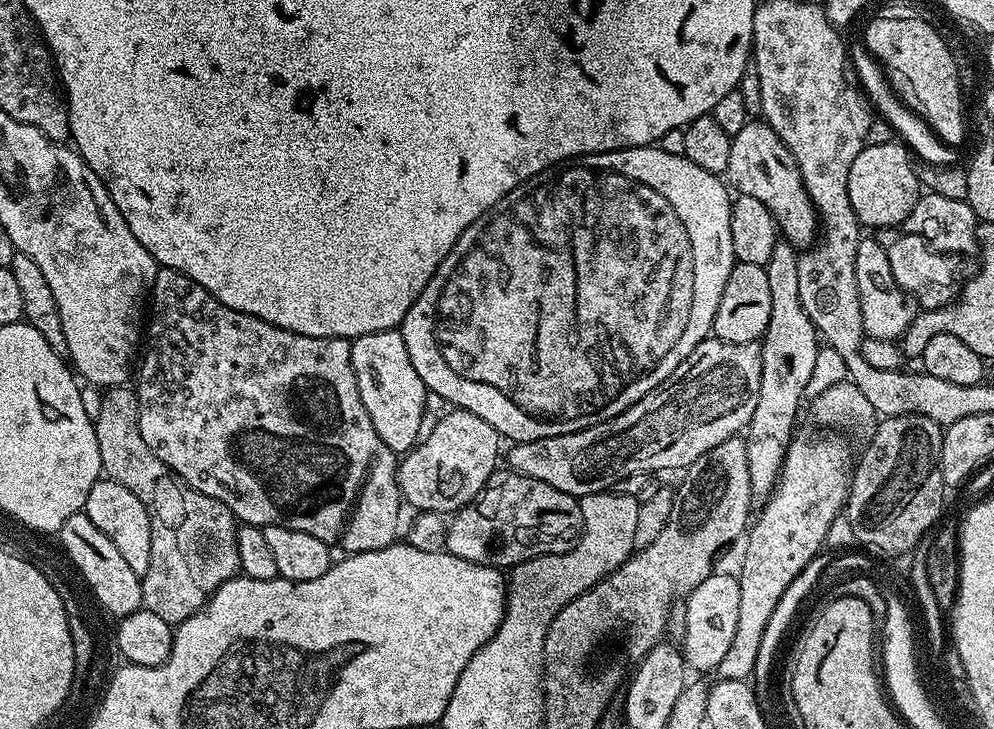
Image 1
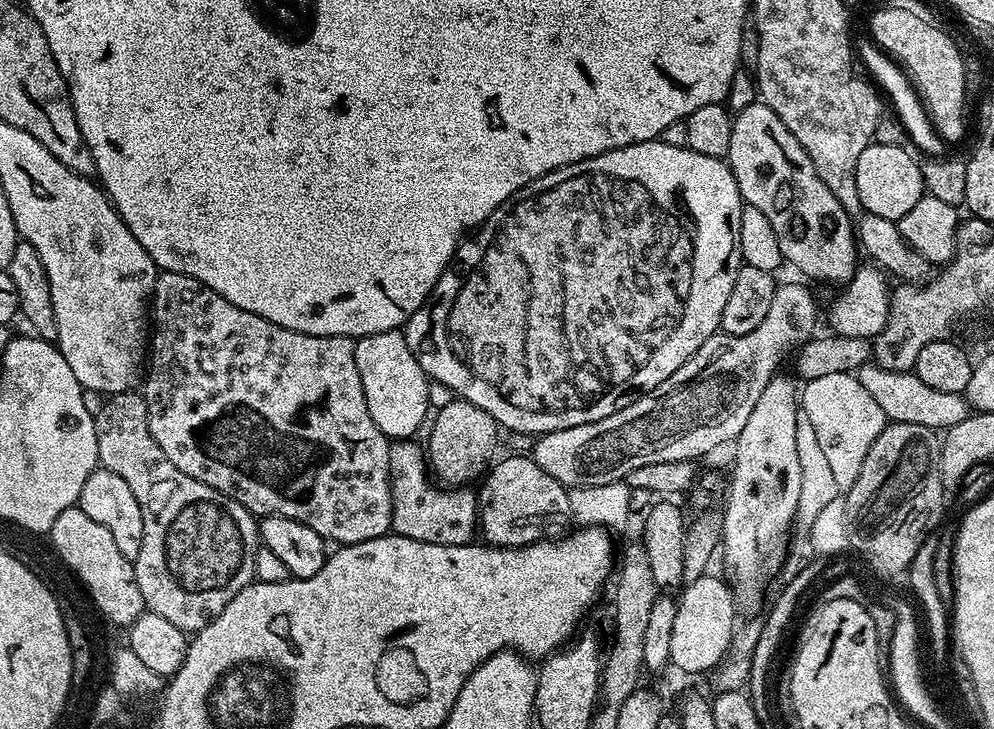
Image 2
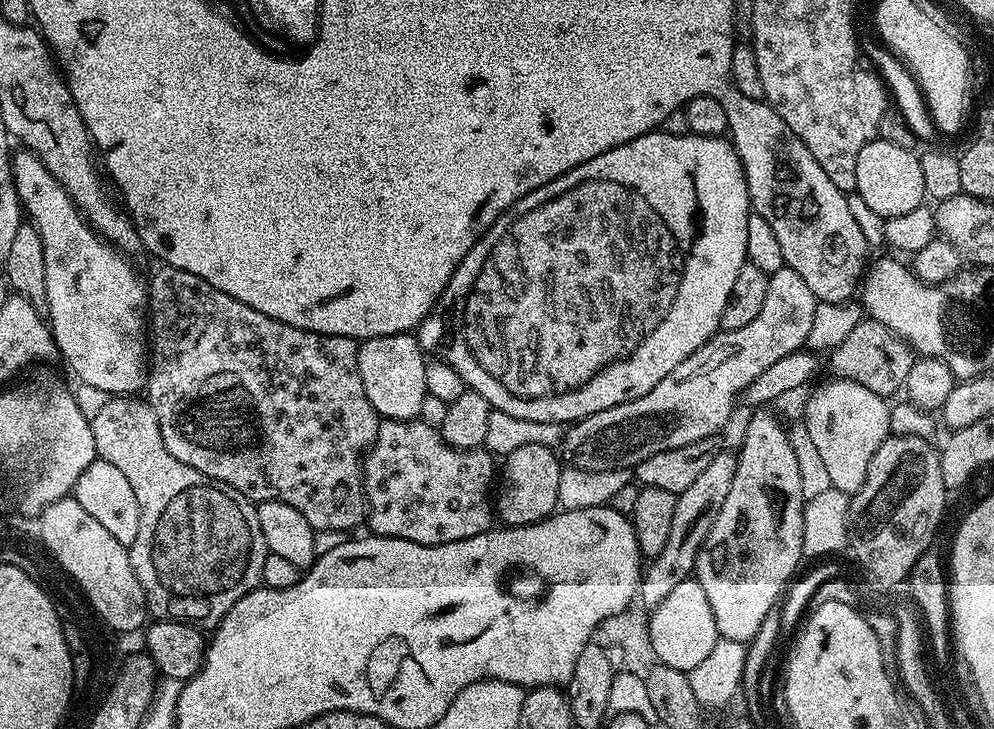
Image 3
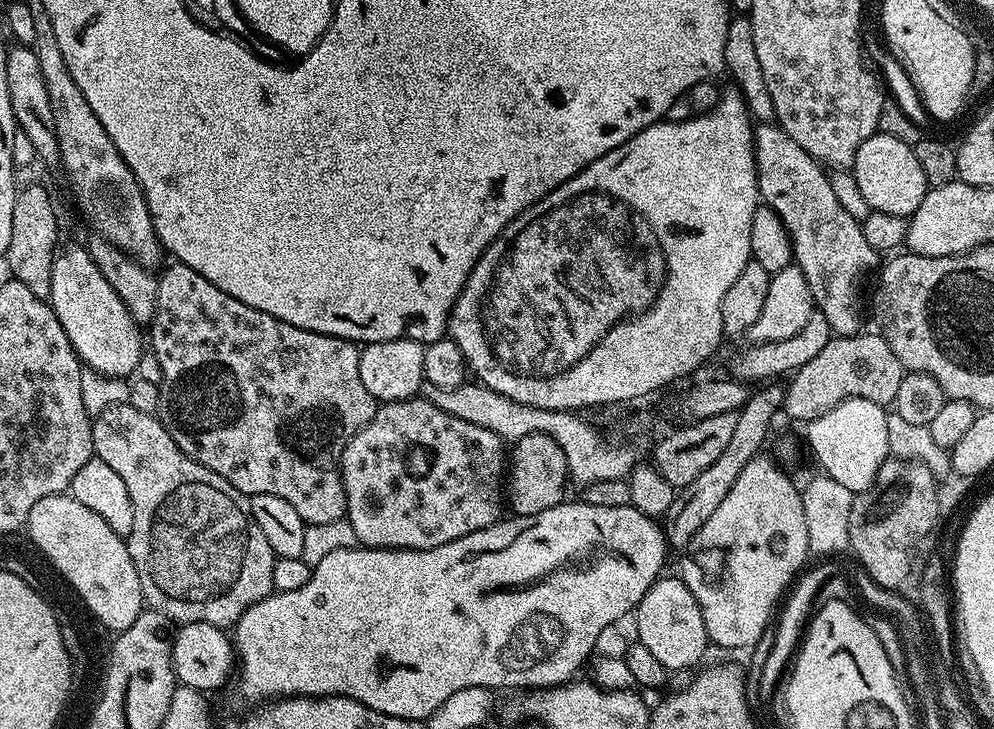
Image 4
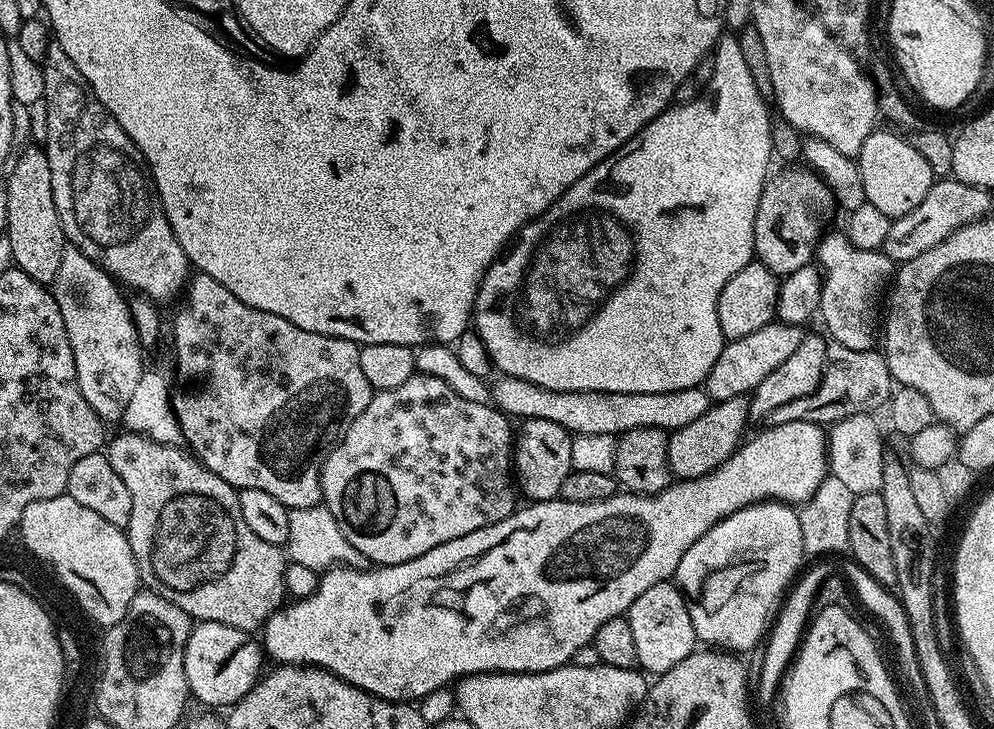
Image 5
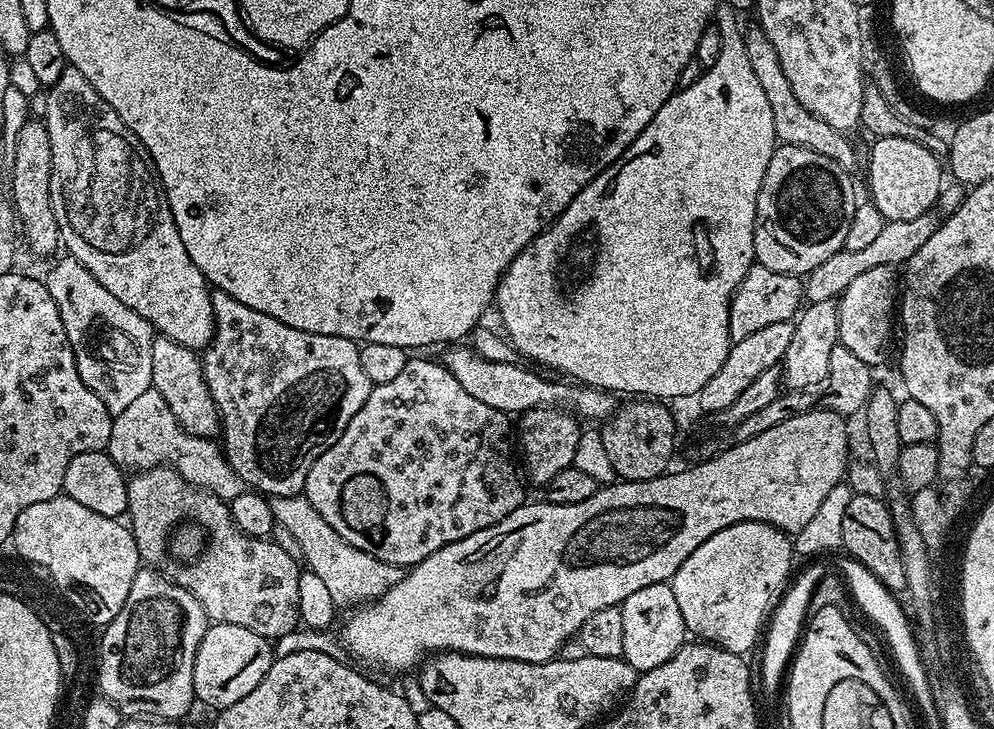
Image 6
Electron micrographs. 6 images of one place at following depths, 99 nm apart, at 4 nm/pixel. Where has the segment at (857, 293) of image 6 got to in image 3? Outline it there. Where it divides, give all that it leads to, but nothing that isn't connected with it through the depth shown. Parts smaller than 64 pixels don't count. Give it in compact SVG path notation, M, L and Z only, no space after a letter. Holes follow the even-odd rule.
M720 80L720 88L704 88L704 96L713 96L722 106L722 110L726 110L731 139L742 146L744 177L751 211L766 218L774 234L778 234L786 267L797 272L806 281L806 286L814 290L819 303L842 304L851 301L857 295L858 285L866 271L870 247L850 214L846 193L838 190L834 182L830 182L826 170L818 166L798 134L794 134L794 130L786 126L786 122L772 109L771 104L764 100L746 98L746 94L739 92L732 80Z

